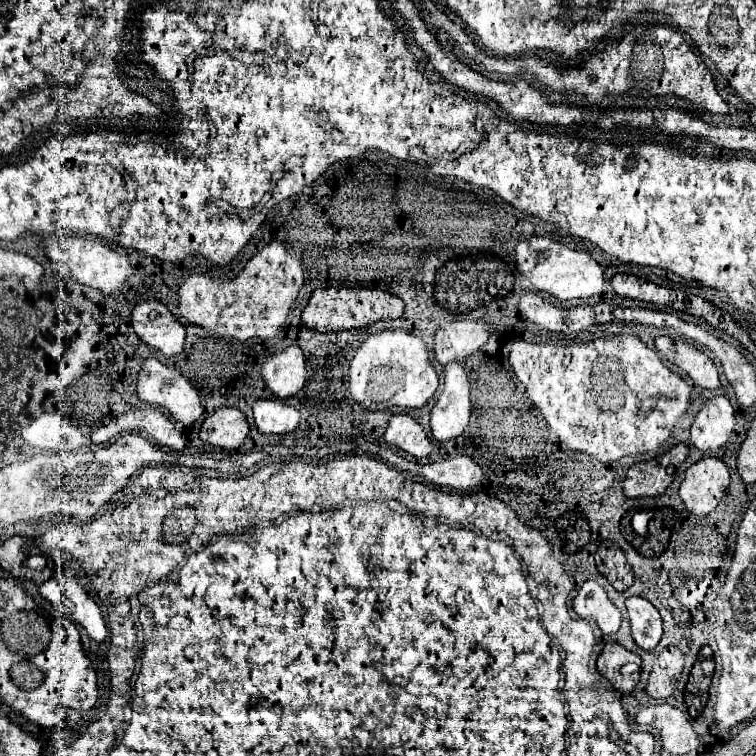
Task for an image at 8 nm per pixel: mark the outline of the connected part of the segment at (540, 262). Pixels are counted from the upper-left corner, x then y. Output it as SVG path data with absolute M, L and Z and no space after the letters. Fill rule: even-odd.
M528 237L516 243L516 267L528 277L528 281L556 297L556 299L588 299L602 293L604 289L604 271L602 267L586 253L570 249L554 239L546 237Z

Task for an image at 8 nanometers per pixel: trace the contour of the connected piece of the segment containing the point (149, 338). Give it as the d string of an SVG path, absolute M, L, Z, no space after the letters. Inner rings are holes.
M158 299L140 301L132 309L132 329L148 345L164 355L178 355L184 347L184 325L174 319Z

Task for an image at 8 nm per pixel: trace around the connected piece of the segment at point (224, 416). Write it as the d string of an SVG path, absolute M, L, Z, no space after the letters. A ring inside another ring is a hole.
M222 407L204 419L198 435L210 445L224 445L226 449L236 449L242 445L248 431L248 421L240 409Z

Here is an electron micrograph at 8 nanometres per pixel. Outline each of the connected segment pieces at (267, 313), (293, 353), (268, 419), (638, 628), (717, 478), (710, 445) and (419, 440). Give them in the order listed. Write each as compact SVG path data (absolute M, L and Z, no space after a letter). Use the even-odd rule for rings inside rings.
M274 239L256 253L234 279L212 279L202 273L188 275L178 287L178 309L188 323L200 325L218 337L236 337L242 341L252 337L270 339L286 325L288 309L302 281L304 271L300 261L292 259L286 245Z
M290 345L280 353L268 355L260 371L262 371L266 387L280 399L298 395L298 391L308 381L304 355L298 345Z
M276 397L258 399L252 411L254 423L262 433L290 433L300 423L300 413Z
M642 597L626 599L626 607L628 607L634 641L642 649L652 651L662 637L662 617L660 617L658 609Z
M700 459L686 469L680 485L680 497L686 509L694 515L712 513L730 485L730 471L722 459Z
M726 395L710 399L696 415L690 429L690 443L706 453L720 449L732 437L736 425L736 413Z
M408 413L392 415L384 433L384 441L400 447L410 455L430 455L432 445L422 425Z

